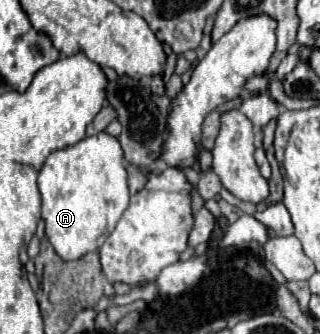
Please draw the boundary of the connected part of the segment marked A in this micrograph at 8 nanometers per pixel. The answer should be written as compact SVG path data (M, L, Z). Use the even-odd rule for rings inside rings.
M105 132L49 154L37 184L43 198L45 234L63 260L79 260L87 252L95 252L129 206L123 150L119 140Z

